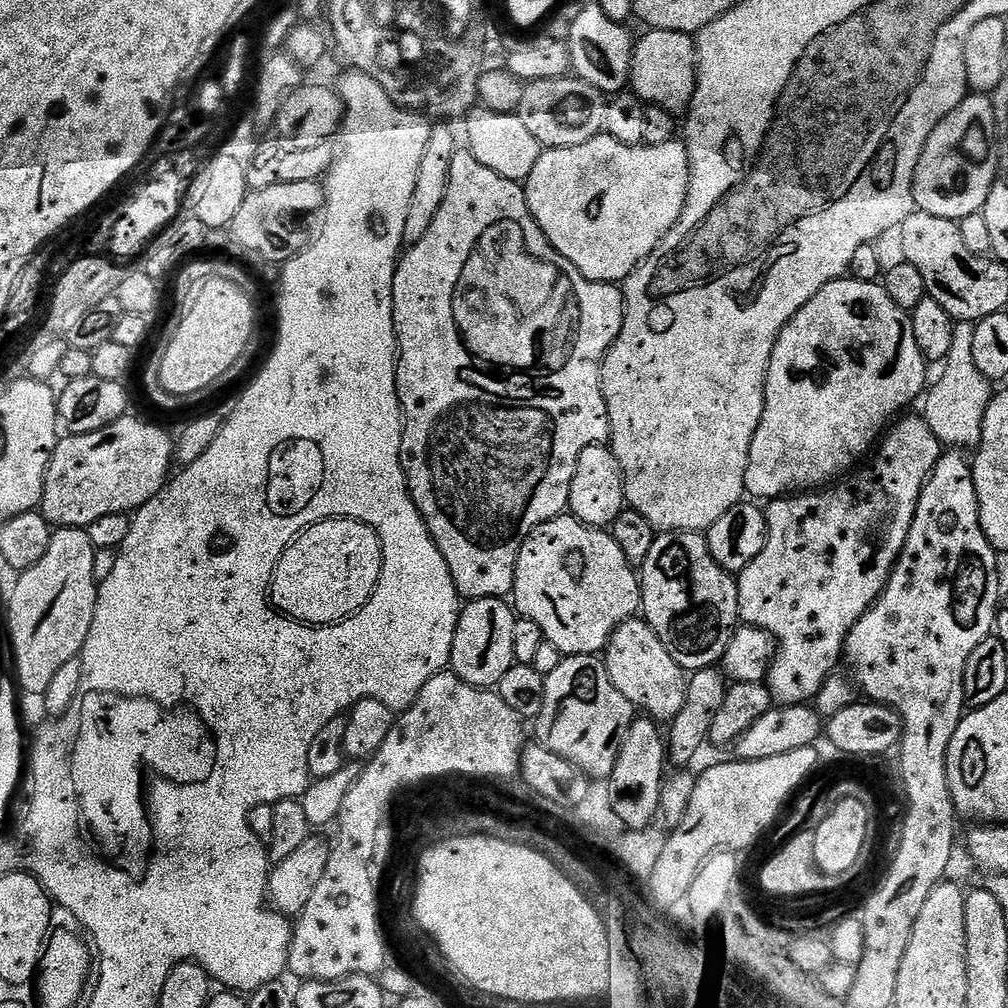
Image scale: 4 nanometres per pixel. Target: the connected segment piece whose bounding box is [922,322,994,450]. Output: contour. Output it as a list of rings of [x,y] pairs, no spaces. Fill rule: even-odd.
[[[960,322],[952,329],[952,345],[947,360],[943,361],[944,373],[936,385],[933,383],[923,397],[922,419],[926,426],[940,439],[941,445],[952,450],[972,450],[982,436],[982,418],[986,416],[986,406],[990,406],[994,395],[994,384],[984,377],[982,370],[974,366],[975,323]]]

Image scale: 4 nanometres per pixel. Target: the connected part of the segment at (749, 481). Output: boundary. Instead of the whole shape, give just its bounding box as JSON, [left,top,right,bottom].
[744,278,929,502]

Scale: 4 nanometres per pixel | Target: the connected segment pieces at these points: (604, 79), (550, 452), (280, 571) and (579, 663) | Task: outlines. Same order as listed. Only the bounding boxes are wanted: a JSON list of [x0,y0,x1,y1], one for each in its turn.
[[568,2,634,94],[394,150,624,601],[274,522,384,628],[534,656,634,781]]

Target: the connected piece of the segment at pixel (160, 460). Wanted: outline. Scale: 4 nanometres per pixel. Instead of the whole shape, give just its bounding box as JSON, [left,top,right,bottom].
[38,414,174,528]

